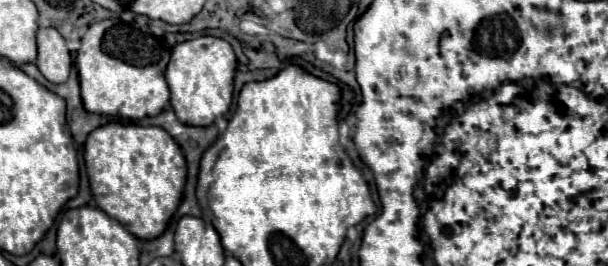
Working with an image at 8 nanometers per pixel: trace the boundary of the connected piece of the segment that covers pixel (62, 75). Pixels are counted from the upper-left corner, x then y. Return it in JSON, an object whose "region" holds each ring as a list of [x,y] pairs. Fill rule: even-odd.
{"region":[[[38,29],[38,69],[52,83],[64,83],[70,75],[70,51],[64,37],[54,29]]]}

